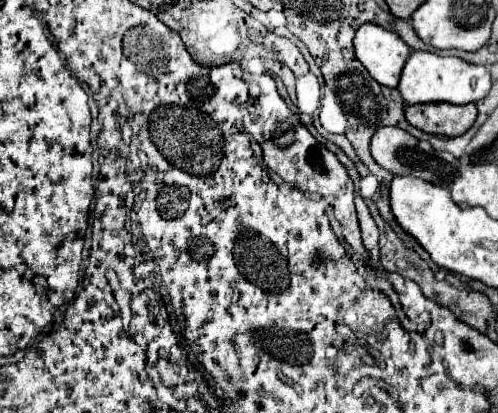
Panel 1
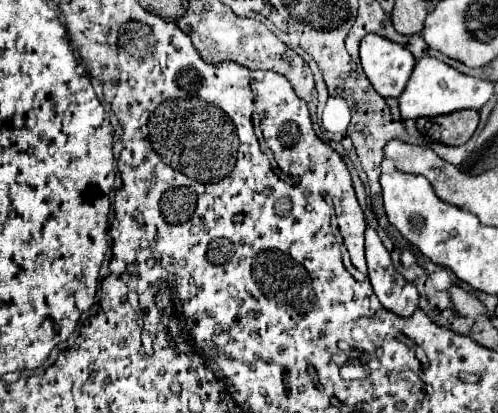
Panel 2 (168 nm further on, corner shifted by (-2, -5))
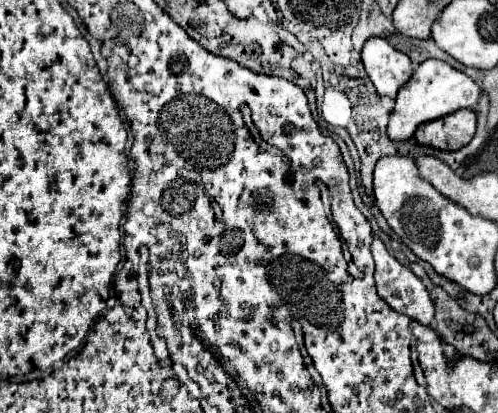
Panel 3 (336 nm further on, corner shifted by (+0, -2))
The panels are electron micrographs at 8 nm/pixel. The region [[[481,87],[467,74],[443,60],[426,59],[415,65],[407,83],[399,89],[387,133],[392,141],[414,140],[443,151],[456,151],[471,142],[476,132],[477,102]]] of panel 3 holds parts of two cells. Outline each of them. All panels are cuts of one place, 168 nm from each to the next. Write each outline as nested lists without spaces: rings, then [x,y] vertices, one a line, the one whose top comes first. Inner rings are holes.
[[[426,59],[423,63],[415,65],[413,73],[407,83],[399,89],[387,133],[392,141],[412,140],[417,127],[427,121],[446,117],[462,109],[477,110],[480,101],[481,87],[467,74],[454,69],[443,60]]]
[[[462,109],[446,117],[419,125],[414,141],[443,151],[456,151],[471,142],[476,132],[477,111]]]

